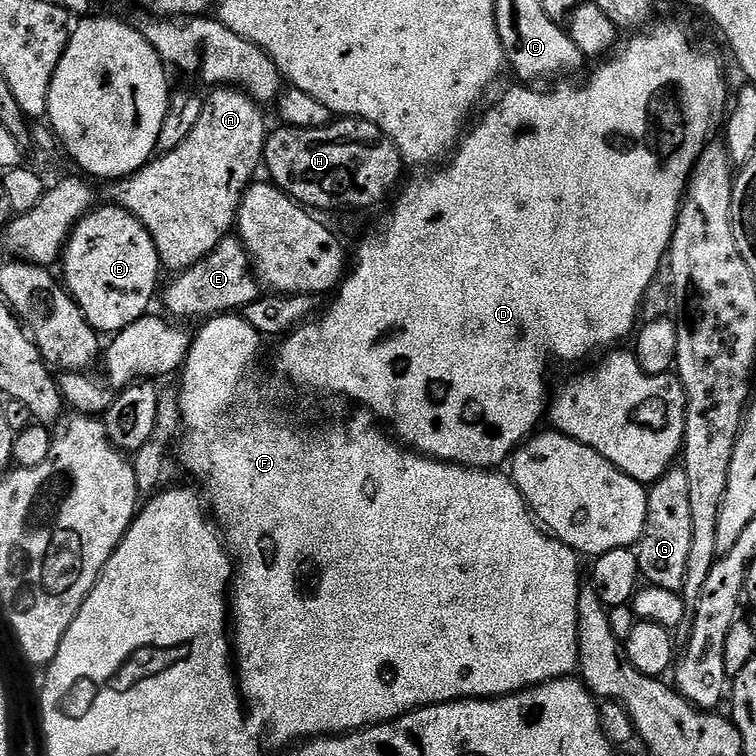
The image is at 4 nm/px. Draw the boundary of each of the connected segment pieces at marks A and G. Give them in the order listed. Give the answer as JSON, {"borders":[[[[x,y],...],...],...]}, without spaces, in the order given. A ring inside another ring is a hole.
{"borders":[[[[220,86],[209,92],[212,93],[204,100],[204,109],[198,117],[198,123],[194,130],[190,130],[190,135],[186,137],[186,142],[182,142],[182,146],[157,155],[132,175],[107,185],[108,192],[112,195],[111,203],[125,208],[131,216],[138,218],[138,222],[142,222],[142,226],[146,226],[160,255],[161,265],[167,271],[169,268],[169,273],[172,274],[185,272],[187,268],[194,266],[233,231],[240,200],[248,185],[253,183],[255,176],[252,175],[256,168],[258,172],[264,155],[265,109],[232,86]]],[[[673,466],[647,489],[648,517],[634,551],[641,577],[651,586],[683,593],[686,562],[690,559],[690,485],[683,467]]]]}

